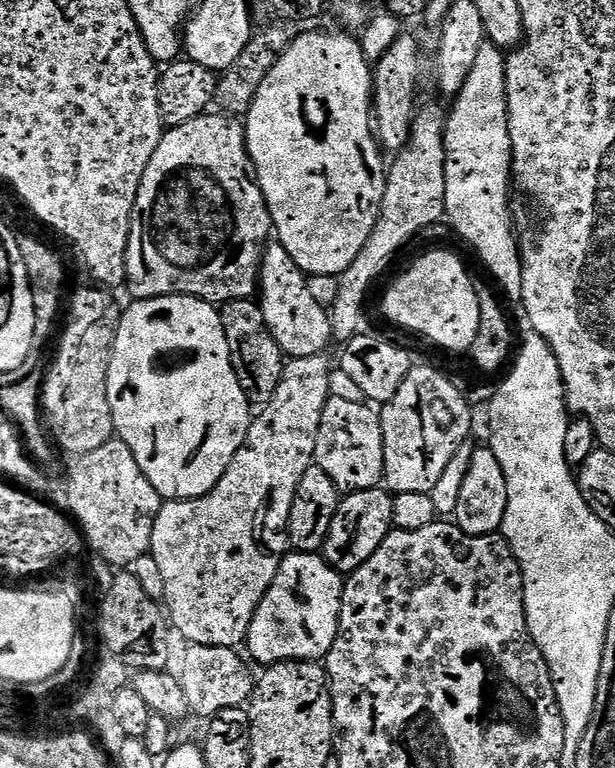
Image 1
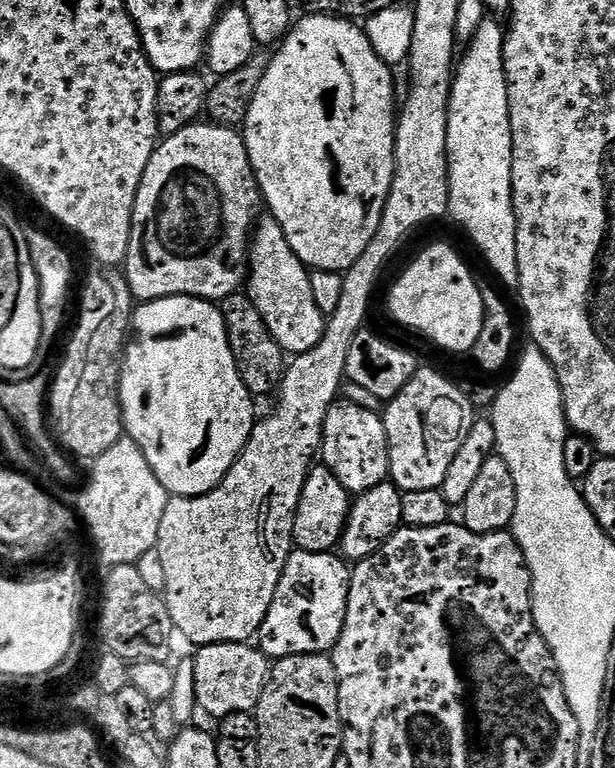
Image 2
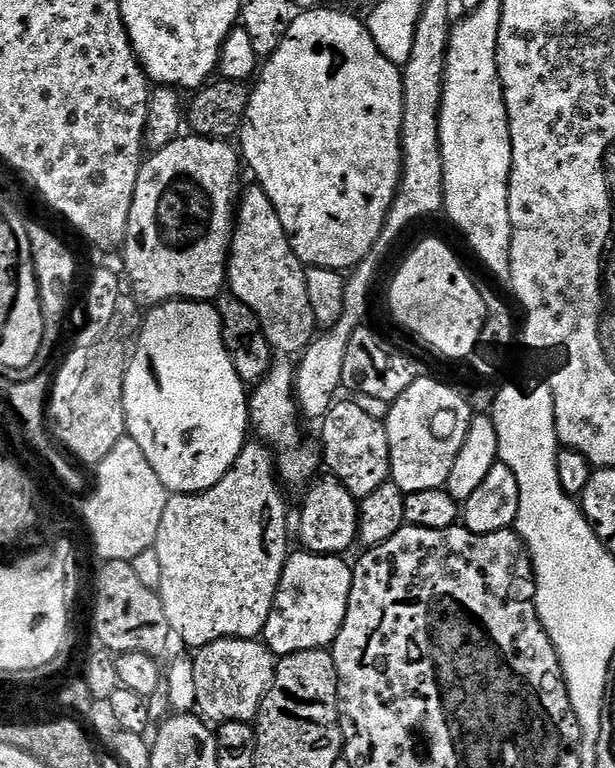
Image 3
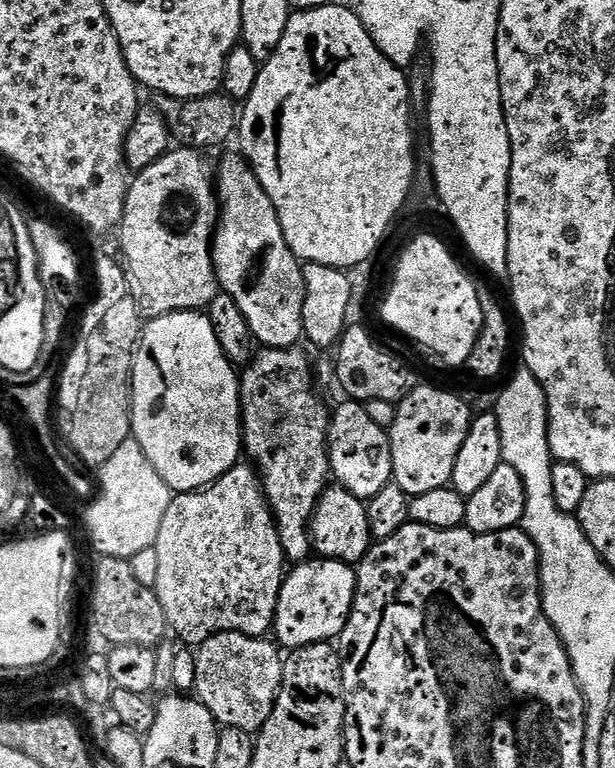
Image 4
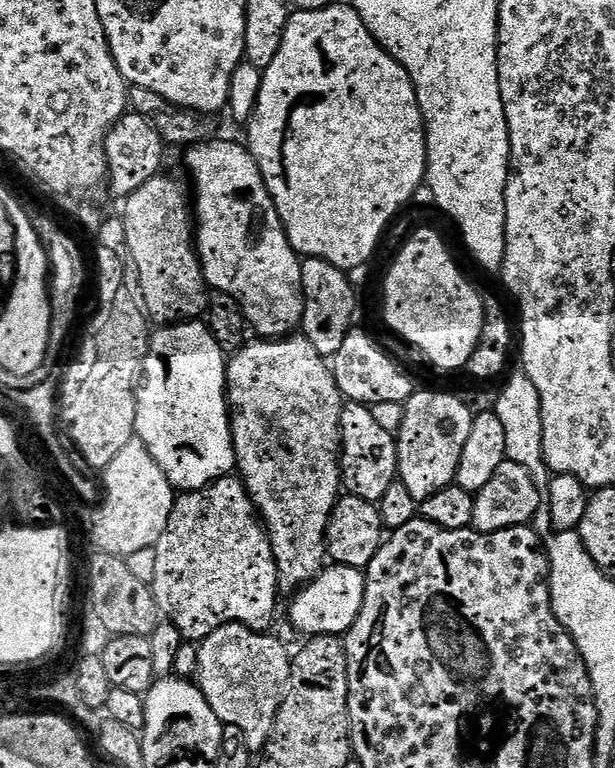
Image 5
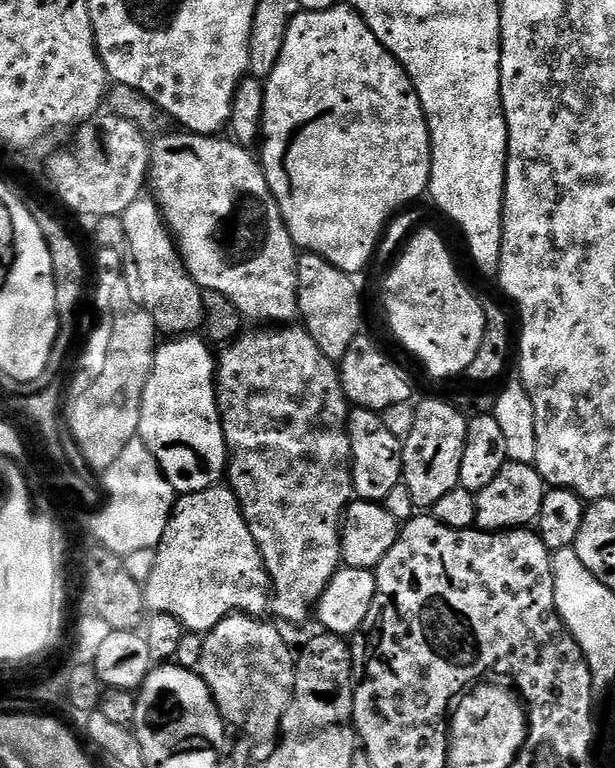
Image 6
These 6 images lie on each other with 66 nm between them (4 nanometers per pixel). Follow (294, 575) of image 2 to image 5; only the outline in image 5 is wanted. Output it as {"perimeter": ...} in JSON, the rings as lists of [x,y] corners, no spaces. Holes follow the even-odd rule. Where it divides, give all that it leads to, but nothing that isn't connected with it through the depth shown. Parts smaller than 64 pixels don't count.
{"perimeter":[[[341,564],[325,567],[319,576],[309,584],[303,585],[292,600],[292,624],[305,637],[338,636],[343,637],[354,626],[362,610],[366,594],[367,579],[358,568],[347,568]]]}

